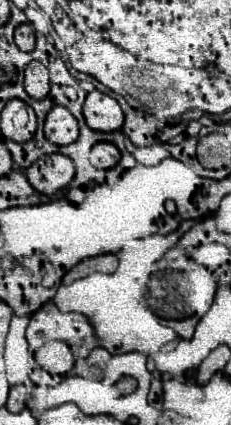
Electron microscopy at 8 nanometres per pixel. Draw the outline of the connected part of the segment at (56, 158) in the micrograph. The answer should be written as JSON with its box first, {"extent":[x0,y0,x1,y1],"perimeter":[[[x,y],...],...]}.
{"extent":[28,154,76,194],"perimeter":[[[66,154],[42,156],[28,168],[28,182],[40,194],[54,194],[58,188],[72,182],[76,170],[74,162]]]}

